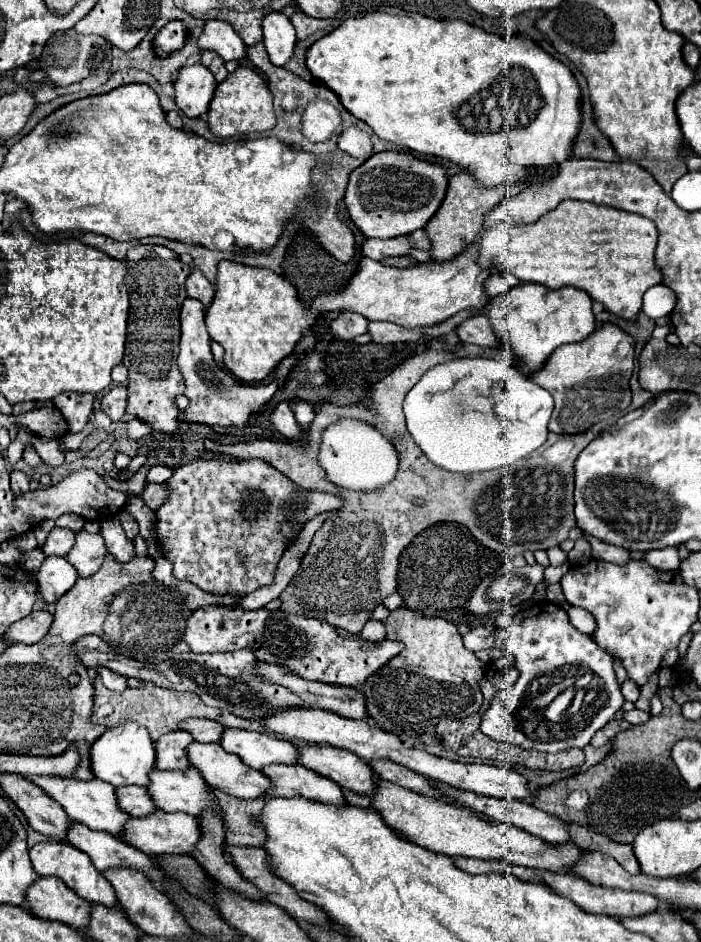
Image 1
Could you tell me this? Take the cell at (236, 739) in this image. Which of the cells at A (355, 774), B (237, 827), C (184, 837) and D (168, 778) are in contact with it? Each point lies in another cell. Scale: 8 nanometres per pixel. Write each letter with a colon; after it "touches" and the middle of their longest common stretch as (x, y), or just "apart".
A: touches (298, 755)
B: apart
C: apart
D: apart

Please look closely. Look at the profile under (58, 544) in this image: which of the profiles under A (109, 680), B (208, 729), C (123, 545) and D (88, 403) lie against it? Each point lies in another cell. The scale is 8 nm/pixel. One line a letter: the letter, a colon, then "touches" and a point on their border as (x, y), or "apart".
A: apart
B: apart
C: apart
D: apart

